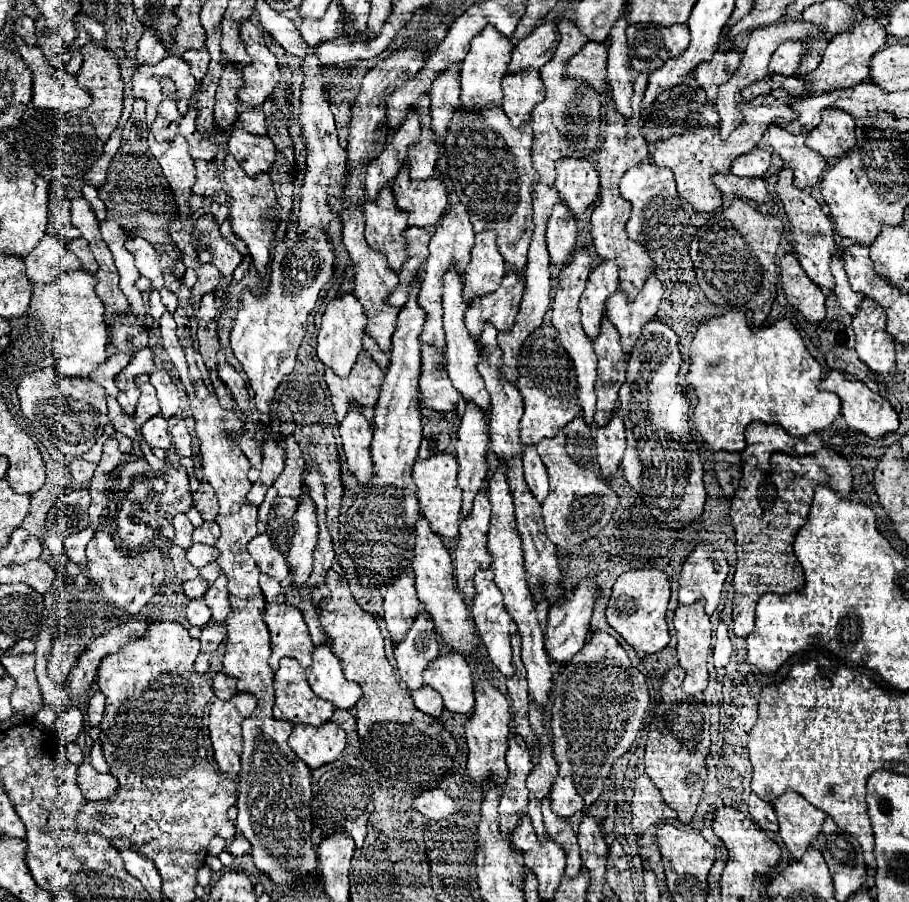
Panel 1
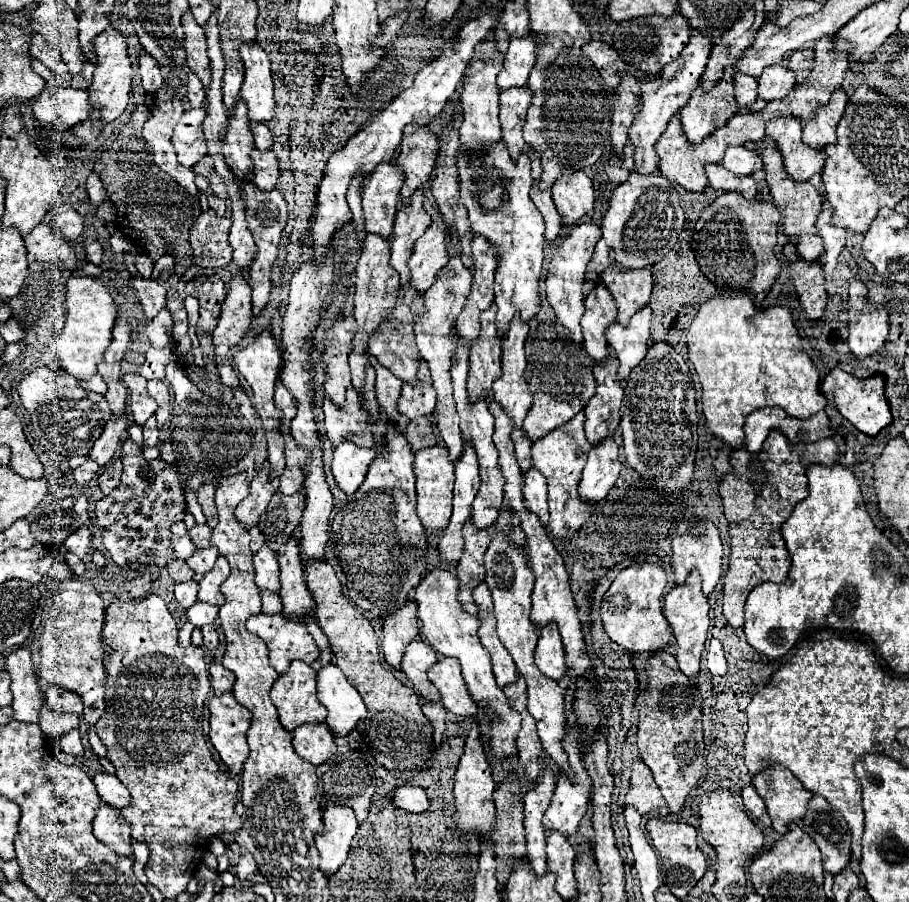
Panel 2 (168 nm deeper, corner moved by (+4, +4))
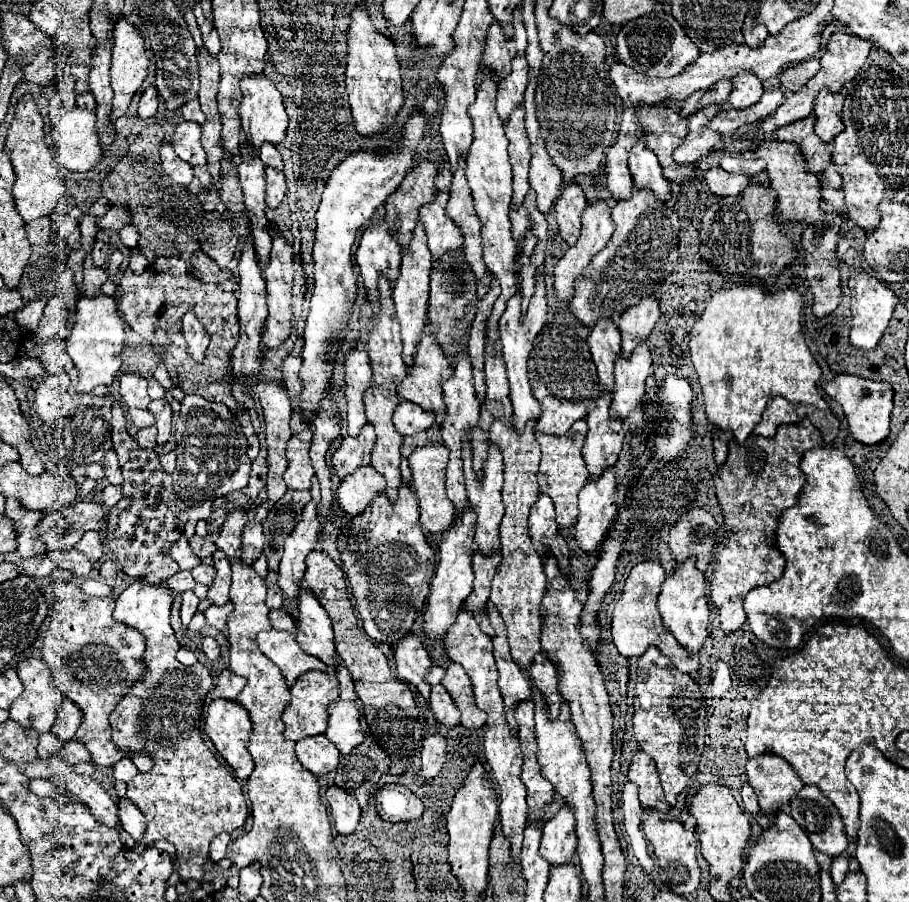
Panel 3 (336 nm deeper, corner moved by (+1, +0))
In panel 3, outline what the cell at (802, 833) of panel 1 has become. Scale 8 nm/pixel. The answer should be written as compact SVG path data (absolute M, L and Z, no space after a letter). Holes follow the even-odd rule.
M760 754L756 758L750 758L746 762L746 774L748 774L748 782L750 786L756 790L758 794L758 804L762 808L764 814L770 816L770 820L776 820L776 812L772 810L774 804L788 804L788 800L792 796L796 796L796 792L804 786L802 780L798 778L798 774L794 772L794 768L780 756L776 754Z

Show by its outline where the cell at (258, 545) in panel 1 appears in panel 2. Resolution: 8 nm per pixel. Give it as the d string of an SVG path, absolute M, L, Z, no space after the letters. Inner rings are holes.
M263 544L253 554L253 568L255 568L255 584L261 590L279 592L279 566L277 566L277 554Z

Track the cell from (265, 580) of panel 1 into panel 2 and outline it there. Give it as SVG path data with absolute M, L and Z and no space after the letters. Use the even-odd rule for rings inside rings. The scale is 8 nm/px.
M263 592L263 594L261 594L261 600L263 600L263 612L265 612L265 614L281 612L281 598L279 598L279 594Z

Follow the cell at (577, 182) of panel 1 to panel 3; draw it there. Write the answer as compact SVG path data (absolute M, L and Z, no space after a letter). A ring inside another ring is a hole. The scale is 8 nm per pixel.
M570 184L568 188L562 190L562 196L556 202L556 220L558 220L558 230L562 240L570 246L576 244L580 236L580 216L586 208L586 198L580 186Z

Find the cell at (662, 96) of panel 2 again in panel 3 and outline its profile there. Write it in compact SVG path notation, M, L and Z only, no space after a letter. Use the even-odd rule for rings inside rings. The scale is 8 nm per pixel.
M644 138L630 152L630 172L638 190L652 190L656 200L666 202L670 196L670 182L662 176L660 162L654 152L644 146Z

